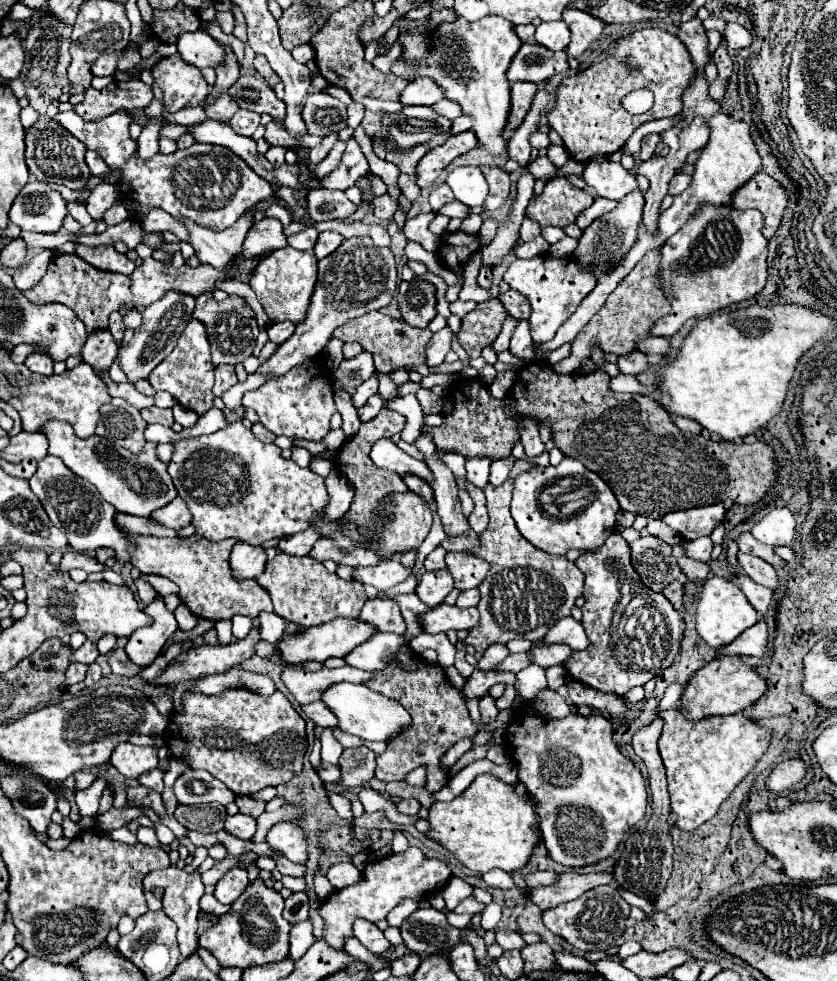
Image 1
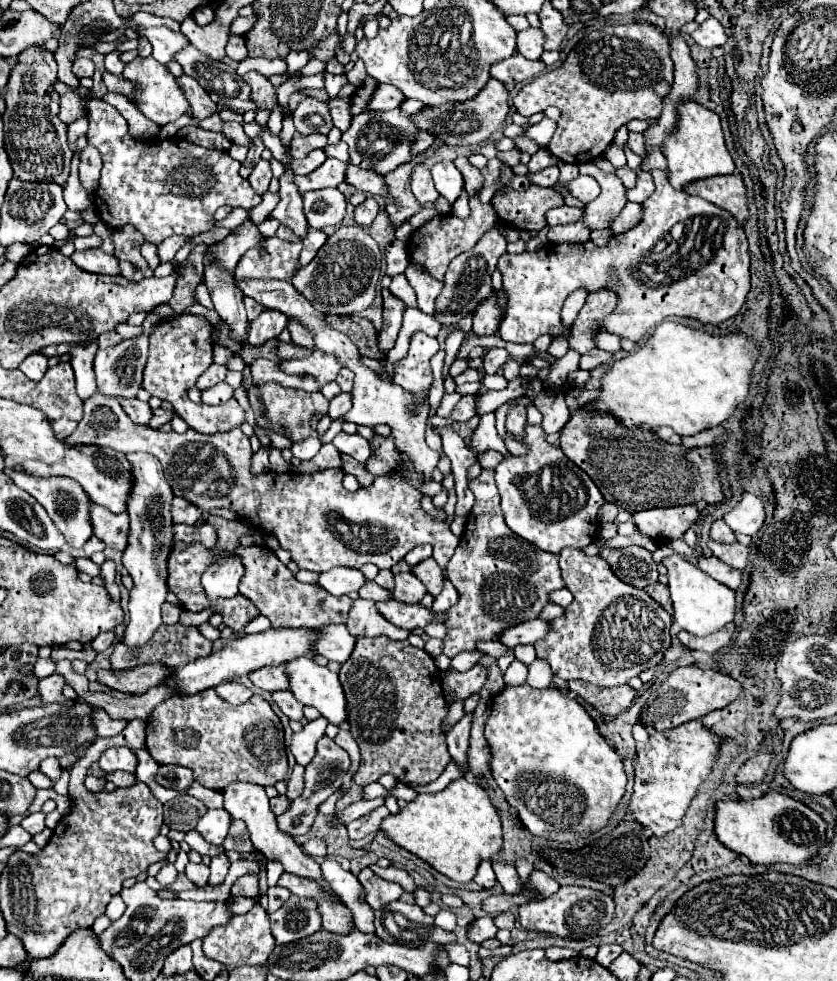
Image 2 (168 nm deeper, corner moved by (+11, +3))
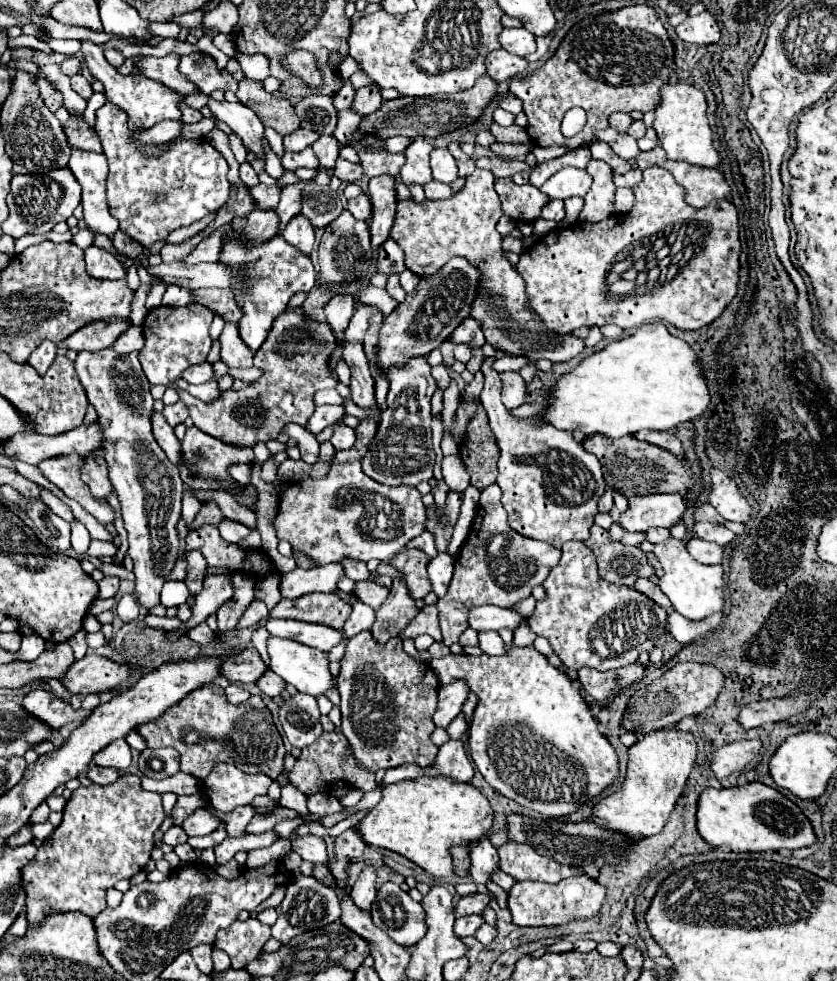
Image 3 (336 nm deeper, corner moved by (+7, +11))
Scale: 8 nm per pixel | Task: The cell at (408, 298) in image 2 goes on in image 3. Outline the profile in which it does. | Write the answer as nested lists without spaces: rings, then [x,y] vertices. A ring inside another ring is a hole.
[[[389,275],[389,279],[387,279],[387,285],[385,285],[385,291],[397,301],[397,303],[401,303],[403,299],[405,299],[405,291],[401,289],[401,285],[399,285],[399,275]]]

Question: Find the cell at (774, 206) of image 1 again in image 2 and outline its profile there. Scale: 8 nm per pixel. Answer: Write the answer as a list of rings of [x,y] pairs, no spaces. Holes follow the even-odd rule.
[[[741,173],[701,179],[701,181],[689,183],[685,187],[685,191],[691,193],[691,195],[699,195],[699,197],[707,199],[709,203],[715,203],[721,209],[727,209],[729,213],[733,213],[733,217],[741,225],[749,217],[747,187],[743,183],[743,175]]]

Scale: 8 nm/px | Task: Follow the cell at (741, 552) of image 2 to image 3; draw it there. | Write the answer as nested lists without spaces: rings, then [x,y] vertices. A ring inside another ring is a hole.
[[[693,523],[693,531],[699,539],[705,539],[705,541],[711,541],[711,543],[717,543],[721,547],[729,545],[737,535],[731,533],[729,529],[725,529],[723,525],[711,525],[711,523]]]

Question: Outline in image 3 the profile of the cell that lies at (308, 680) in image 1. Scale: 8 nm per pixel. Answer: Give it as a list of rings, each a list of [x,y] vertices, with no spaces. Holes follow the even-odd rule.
[[[247,647],[241,653],[225,659],[221,665],[221,675],[229,683],[255,683],[265,671],[267,667],[253,647]]]

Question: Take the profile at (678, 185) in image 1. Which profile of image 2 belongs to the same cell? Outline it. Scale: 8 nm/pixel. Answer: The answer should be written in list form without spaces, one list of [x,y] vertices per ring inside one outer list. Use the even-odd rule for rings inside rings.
[[[637,171],[637,185],[635,189],[627,191],[627,199],[635,203],[643,203],[653,193],[653,175],[647,171]]]

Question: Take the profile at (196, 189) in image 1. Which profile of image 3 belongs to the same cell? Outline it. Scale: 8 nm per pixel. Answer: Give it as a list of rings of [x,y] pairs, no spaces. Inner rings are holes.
[[[105,103],[97,111],[95,131],[101,139],[103,155],[109,161],[107,199],[109,199],[111,215],[119,221],[121,231],[125,231],[127,235],[137,239],[141,245],[151,247],[155,241],[167,239],[167,235],[173,229],[183,227],[183,225],[191,225],[191,223],[203,219],[205,215],[219,211],[225,205],[225,201],[229,199],[229,191],[231,191],[229,189],[231,185],[227,181],[229,165],[223,159],[223,155],[207,139],[193,139],[193,141],[177,139],[177,143],[167,153],[163,153],[161,157],[145,157],[137,149],[139,145],[129,141],[129,135],[133,135],[133,131],[129,131],[129,127],[127,127],[125,111],[121,111],[119,107],[113,107],[113,103]]]

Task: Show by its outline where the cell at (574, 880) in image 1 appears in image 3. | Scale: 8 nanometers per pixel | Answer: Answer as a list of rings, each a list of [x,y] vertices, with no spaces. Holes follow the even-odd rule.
[[[475,893],[475,895],[461,897],[455,905],[455,915],[465,917],[465,915],[471,915],[471,913],[481,913],[489,905],[489,899],[491,899],[491,895],[487,895],[487,893],[485,895]]]

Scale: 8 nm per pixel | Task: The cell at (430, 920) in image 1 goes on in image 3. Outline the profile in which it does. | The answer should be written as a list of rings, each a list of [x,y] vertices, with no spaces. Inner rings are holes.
[[[383,883],[371,907],[375,927],[403,947],[415,945],[425,933],[425,911],[395,883]]]

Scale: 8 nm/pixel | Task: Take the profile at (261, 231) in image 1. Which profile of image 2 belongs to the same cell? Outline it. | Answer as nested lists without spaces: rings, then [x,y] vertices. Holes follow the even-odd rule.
[[[245,221],[239,227],[235,227],[233,233],[229,233],[223,241],[211,247],[211,255],[219,261],[221,267],[233,271],[239,259],[243,257],[243,253],[253,249],[257,243],[261,243],[261,239],[263,235],[257,229],[257,225],[253,221]]]

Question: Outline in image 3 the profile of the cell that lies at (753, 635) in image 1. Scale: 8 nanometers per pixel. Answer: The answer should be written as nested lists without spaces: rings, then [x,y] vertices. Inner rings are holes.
[[[671,611],[667,617],[667,629],[673,635],[673,639],[677,639],[679,643],[687,645],[695,639],[713,635],[717,631],[717,627],[721,625],[721,613],[711,615],[709,619],[701,619],[701,621],[689,621],[683,615],[677,615],[677,611]]]

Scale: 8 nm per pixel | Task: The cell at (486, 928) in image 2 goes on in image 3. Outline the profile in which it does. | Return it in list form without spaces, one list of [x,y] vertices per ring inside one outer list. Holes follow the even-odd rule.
[[[467,915],[467,917],[461,917],[461,919],[455,921],[453,931],[455,931],[455,935],[459,939],[463,939],[463,937],[473,935],[481,923],[483,923],[483,917],[481,915]]]

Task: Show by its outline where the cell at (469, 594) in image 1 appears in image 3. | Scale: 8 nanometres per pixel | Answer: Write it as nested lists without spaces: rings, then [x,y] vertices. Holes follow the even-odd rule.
[[[439,553],[437,557],[433,557],[427,563],[427,573],[429,573],[431,587],[439,597],[443,597],[447,593],[449,581],[453,577],[453,565],[455,565],[455,559],[449,557],[447,553]]]

